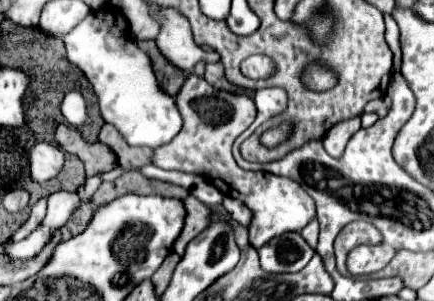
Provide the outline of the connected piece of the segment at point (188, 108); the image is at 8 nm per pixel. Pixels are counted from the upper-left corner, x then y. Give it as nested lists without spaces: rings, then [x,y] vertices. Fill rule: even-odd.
[[[191,74],[177,94],[177,108],[183,116],[183,130],[179,132],[175,142],[171,140],[169,144],[159,146],[153,152],[151,164],[163,170],[179,170],[203,176],[221,194],[239,198],[253,212],[249,240],[255,248],[261,248],[265,242],[279,234],[303,230],[303,226],[309,224],[309,220],[315,216],[315,202],[297,182],[275,174],[247,172],[235,164],[235,158],[231,154],[233,142],[243,130],[251,126],[257,114],[255,102],[247,94],[215,88],[207,80]]]

